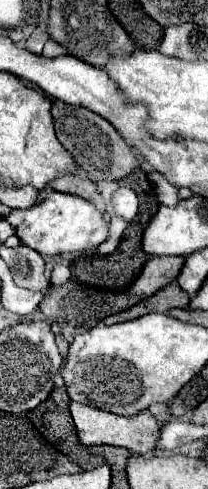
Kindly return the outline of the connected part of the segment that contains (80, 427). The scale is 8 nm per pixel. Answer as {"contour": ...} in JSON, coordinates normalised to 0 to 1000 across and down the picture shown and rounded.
{"contour":[[[341,822],[332,826],[361,875],[370,875],[370,892],[389,900],[389,908],[438,912],[438,908],[534,908],[534,912],[591,912],[611,920],[630,920],[639,928],[697,928],[755,916],[755,900],[774,888],[774,871],[764,863],[726,851],[716,838],[668,843],[649,851],[553,851],[380,822]]]}

